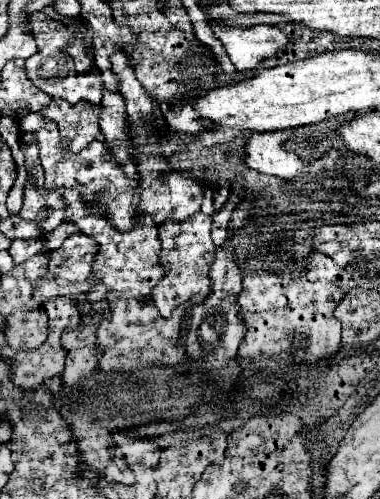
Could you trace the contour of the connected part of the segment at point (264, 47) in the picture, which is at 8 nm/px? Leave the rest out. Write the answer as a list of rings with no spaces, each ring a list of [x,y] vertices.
[[[209,18],[207,22],[239,72],[253,70],[259,62],[263,62],[265,58],[273,58],[289,44],[289,36],[277,26],[259,24],[245,28],[231,26],[215,18]]]

